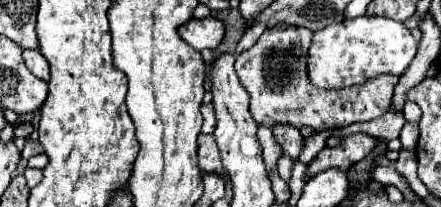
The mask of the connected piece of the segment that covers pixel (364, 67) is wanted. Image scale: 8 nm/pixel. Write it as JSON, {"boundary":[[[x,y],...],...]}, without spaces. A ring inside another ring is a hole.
{"boundary":[[[360,16],[344,20],[314,34],[308,58],[308,76],[312,84],[320,88],[360,86],[368,78],[380,74],[404,74],[416,56],[416,48],[418,42],[412,38],[410,30],[392,18]]]}

